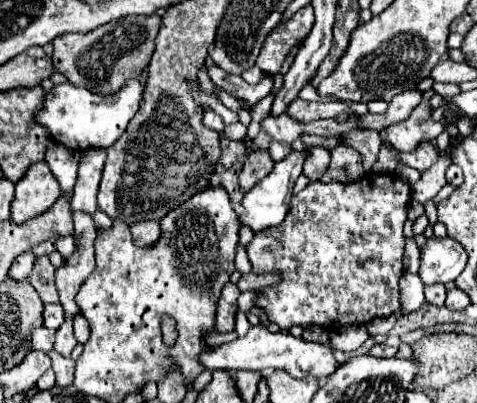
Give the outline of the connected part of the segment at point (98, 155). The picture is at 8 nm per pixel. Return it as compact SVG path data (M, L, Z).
M89 149L81 153L79 161L79 177L75 183L75 195L71 199L73 209L89 211L91 215L97 209L97 189L99 189L99 179L105 163L105 151L103 149Z

